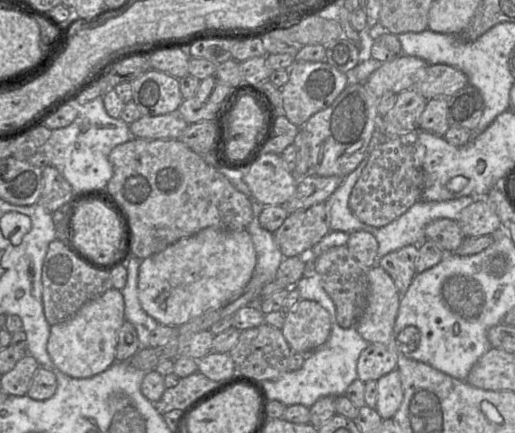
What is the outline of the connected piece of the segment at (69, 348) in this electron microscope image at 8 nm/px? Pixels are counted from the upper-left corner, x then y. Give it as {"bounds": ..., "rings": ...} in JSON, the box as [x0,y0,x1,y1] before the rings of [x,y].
{"bounds":[47,287,125,378],"rings":[[[112,287],[87,301],[71,318],[50,327],[47,351],[57,369],[73,378],[95,376],[116,362],[118,334],[125,321],[121,290]]]}

